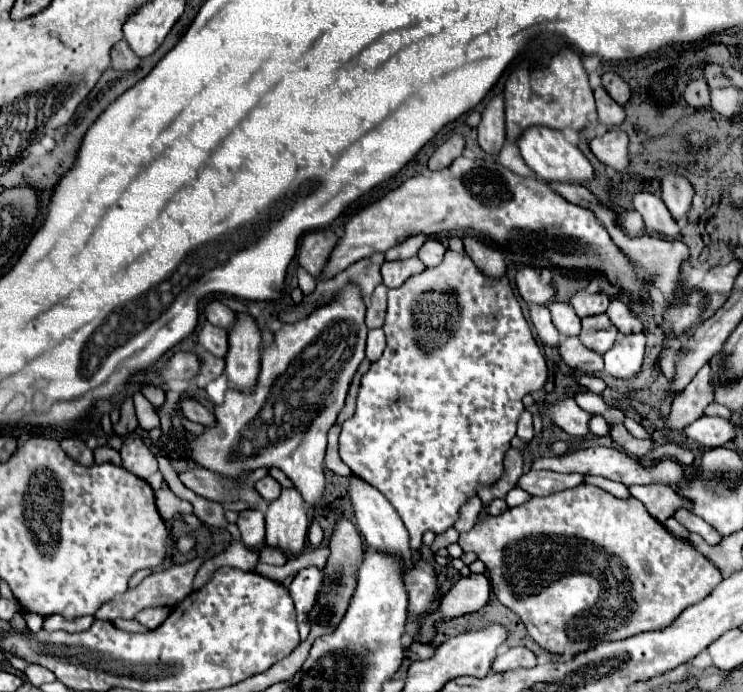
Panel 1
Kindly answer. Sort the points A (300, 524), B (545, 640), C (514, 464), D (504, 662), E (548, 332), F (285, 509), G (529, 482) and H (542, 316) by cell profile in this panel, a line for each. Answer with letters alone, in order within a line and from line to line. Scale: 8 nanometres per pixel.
A F
B
C
D
E H
G

